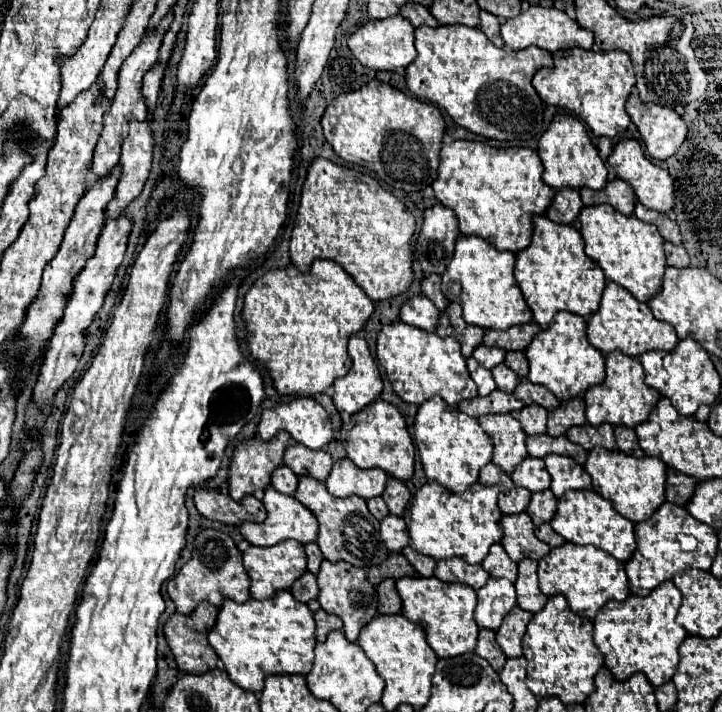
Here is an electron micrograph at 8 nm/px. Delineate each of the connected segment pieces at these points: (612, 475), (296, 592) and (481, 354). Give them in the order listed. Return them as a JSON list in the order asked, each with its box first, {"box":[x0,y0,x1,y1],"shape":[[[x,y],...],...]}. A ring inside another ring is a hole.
[{"box":[584,446,666,524],"shape":[[[596,446],[588,454],[584,468],[592,478],[594,492],[610,500],[616,512],[634,524],[650,518],[650,514],[654,514],[654,510],[658,510],[658,506],[662,506],[666,500],[664,498],[666,464],[660,458],[650,458],[650,456],[634,458],[616,450],[602,450],[602,446]]]},{"box":[292,572,318,604],"shape":[[[306,572],[298,582],[296,586],[292,586],[292,596],[302,602],[302,604],[308,604],[310,600],[314,600],[318,596],[318,584],[316,584],[316,576]]]},{"box":[474,346,506,370],"shape":[[[478,346],[478,350],[474,350],[474,358],[478,360],[478,364],[484,366],[484,368],[488,368],[488,370],[496,368],[498,364],[502,364],[504,356],[506,356],[506,350],[502,350],[502,348]]]}]

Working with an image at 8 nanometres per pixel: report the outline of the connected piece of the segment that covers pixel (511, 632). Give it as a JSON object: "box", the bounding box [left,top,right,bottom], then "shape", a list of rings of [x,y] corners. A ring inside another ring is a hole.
{"box":[496,606,532,658],"shape":[[[514,606],[514,610],[510,610],[510,614],[504,616],[502,626],[496,630],[496,642],[500,644],[500,648],[508,658],[522,656],[522,636],[530,620],[532,614],[524,612],[518,606]]]}

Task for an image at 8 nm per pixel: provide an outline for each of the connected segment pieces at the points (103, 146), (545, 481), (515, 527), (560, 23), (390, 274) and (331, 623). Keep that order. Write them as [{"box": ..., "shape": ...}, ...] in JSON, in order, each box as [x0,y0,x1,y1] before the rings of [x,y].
[{"box":[92,10,174,178],"shape":[[[168,10],[168,14],[158,22],[158,26],[154,30],[150,30],[150,34],[140,42],[138,48],[134,48],[134,54],[130,54],[130,58],[126,58],[126,62],[122,64],[122,70],[120,70],[120,76],[118,76],[118,94],[114,96],[112,100],[112,106],[110,110],[104,114],[104,130],[102,130],[102,136],[96,144],[96,150],[94,150],[94,160],[92,160],[92,172],[102,178],[106,176],[120,160],[120,148],[122,148],[122,142],[124,138],[128,136],[128,122],[132,118],[136,120],[146,120],[146,102],[142,98],[142,78],[144,74],[158,62],[158,50],[162,46],[162,38],[166,34],[166,30],[170,28],[172,24],[172,18],[174,18],[174,12]]]},{"box":[512,456,552,492],"shape":[[[530,456],[516,466],[516,470],[512,472],[512,480],[516,486],[526,488],[530,492],[546,490],[546,488],[550,488],[550,482],[552,482],[552,478],[544,466],[544,460],[530,458]]]},{"box":[502,512,550,562],"shape":[[[526,512],[504,516],[502,528],[504,528],[502,546],[514,562],[520,562],[524,558],[540,560],[550,552],[550,546],[534,536],[534,524]]]},{"box":[502,6,594,52],"shape":[[[530,6],[528,10],[520,12],[518,18],[506,20],[502,24],[502,38],[510,50],[524,50],[528,46],[538,46],[548,52],[558,52],[566,48],[584,48],[590,50],[594,46],[594,34],[590,30],[582,30],[576,20],[572,20],[566,12],[556,8],[542,8]]]},{"box":[290,158,416,302],"shape":[[[316,158],[308,168],[308,176],[302,188],[302,200],[290,240],[290,258],[300,272],[308,272],[316,258],[332,260],[340,264],[374,302],[390,300],[394,296],[408,292],[414,280],[412,272],[414,230],[416,222],[410,210],[394,194],[384,190],[372,176],[338,166],[326,158]]]},{"box":[308,600,342,642],"shape":[[[316,600],[310,602],[308,608],[310,608],[310,612],[314,614],[314,620],[316,620],[316,638],[318,638],[318,642],[324,642],[326,636],[328,636],[328,632],[332,632],[332,630],[342,630],[342,620],[340,620],[338,616],[326,614],[326,612],[318,606]]]}]

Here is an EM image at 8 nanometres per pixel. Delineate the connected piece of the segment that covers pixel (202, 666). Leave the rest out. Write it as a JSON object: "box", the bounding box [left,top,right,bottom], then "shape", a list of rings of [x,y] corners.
{"box":[164,602,218,674],"shape":[[[202,602],[194,614],[190,616],[182,616],[182,614],[172,614],[170,620],[166,622],[164,626],[164,636],[166,636],[166,642],[168,646],[172,648],[174,652],[174,658],[176,658],[176,664],[182,672],[186,674],[204,674],[208,670],[214,670],[218,668],[218,654],[214,652],[214,648],[210,646],[208,642],[208,632],[212,630],[212,626],[216,624],[216,618],[218,618],[218,608],[208,604],[208,602]]]}

